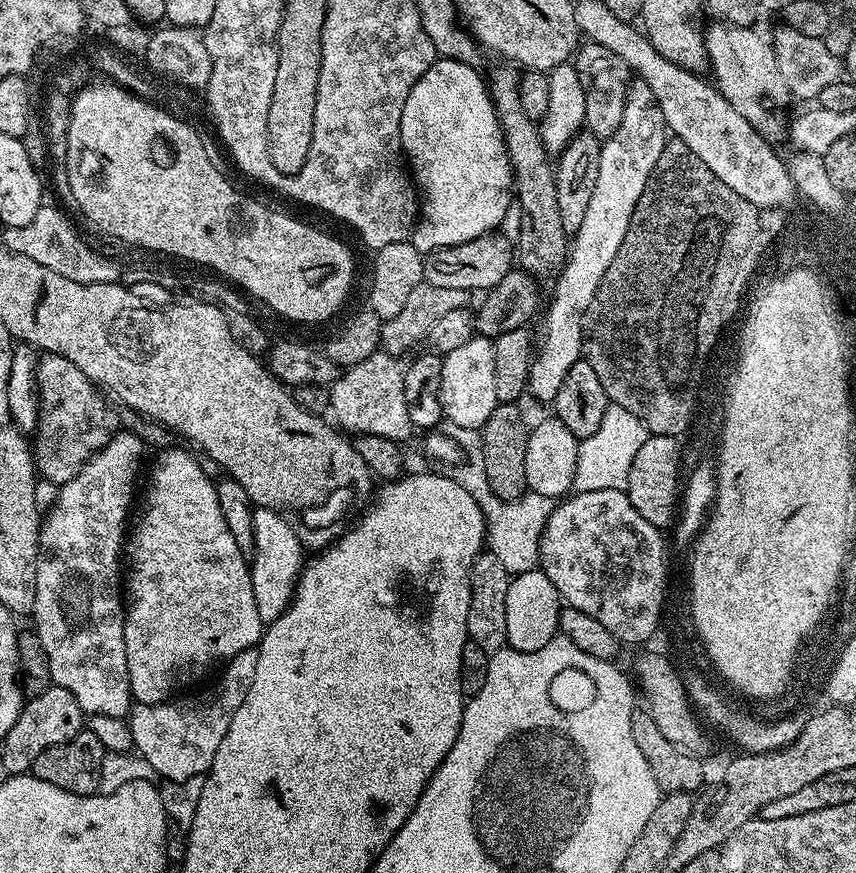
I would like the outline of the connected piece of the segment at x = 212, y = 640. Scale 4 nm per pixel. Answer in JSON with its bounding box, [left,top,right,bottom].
[124,446,265,700]

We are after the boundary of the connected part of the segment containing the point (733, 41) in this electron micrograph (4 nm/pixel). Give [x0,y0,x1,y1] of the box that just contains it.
[704,22,790,138]

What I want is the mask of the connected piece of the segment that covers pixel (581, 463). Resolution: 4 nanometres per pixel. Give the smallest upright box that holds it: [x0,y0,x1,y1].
[572,410,644,493]

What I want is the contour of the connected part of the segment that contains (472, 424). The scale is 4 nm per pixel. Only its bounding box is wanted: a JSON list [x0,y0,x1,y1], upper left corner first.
[440,335,499,429]

